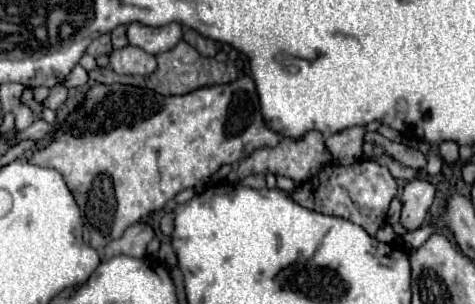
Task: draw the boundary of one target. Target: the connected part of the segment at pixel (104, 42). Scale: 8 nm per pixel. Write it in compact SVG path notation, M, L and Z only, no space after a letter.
M100 35L96 39L92 39L92 43L88 45L86 53L92 55L92 57L98 57L98 55L106 55L112 51L112 43L110 43L110 35Z

